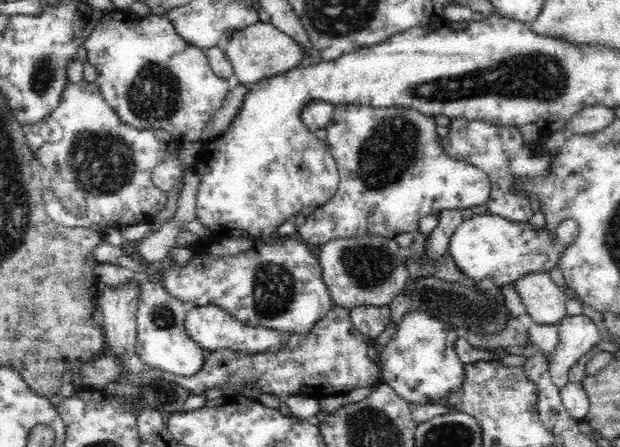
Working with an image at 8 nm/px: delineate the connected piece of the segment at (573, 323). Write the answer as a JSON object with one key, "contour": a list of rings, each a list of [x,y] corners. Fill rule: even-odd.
{"contour":[[[567,314],[560,319],[557,327],[559,343],[548,356],[549,373],[554,385],[562,388],[569,382],[570,368],[601,339],[598,326],[584,314],[576,316]]]}

